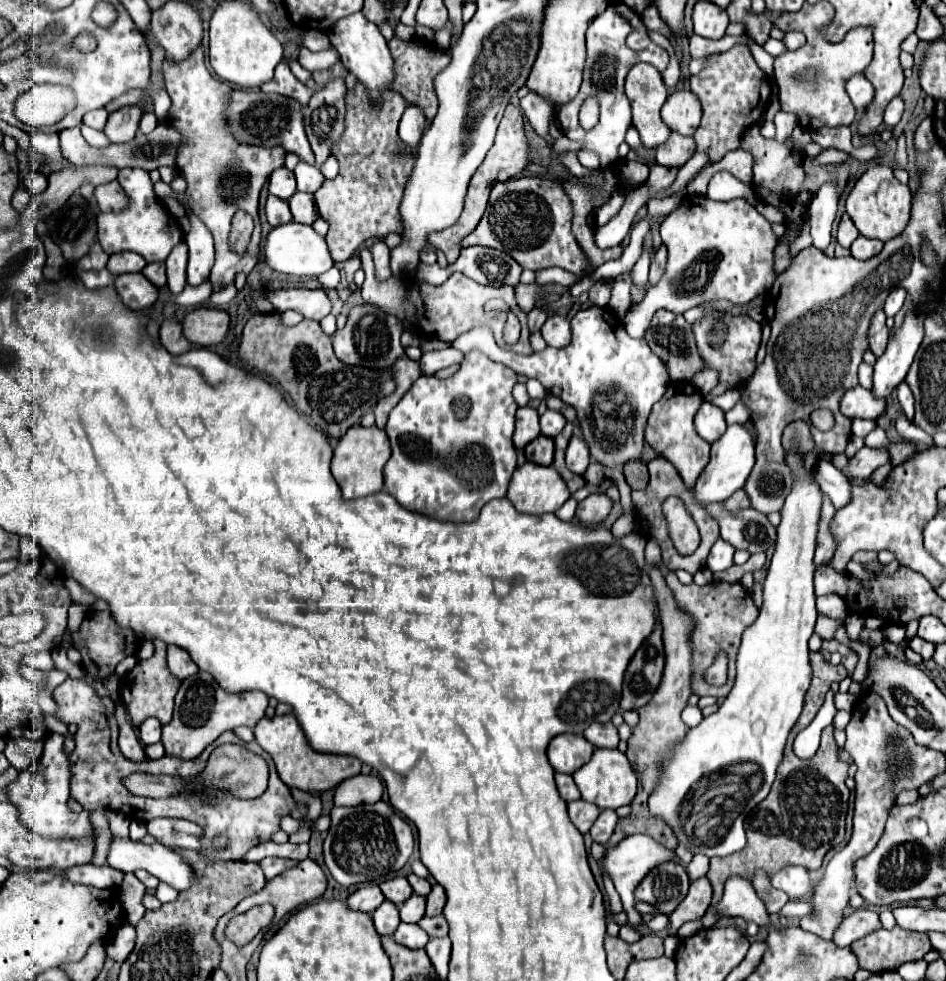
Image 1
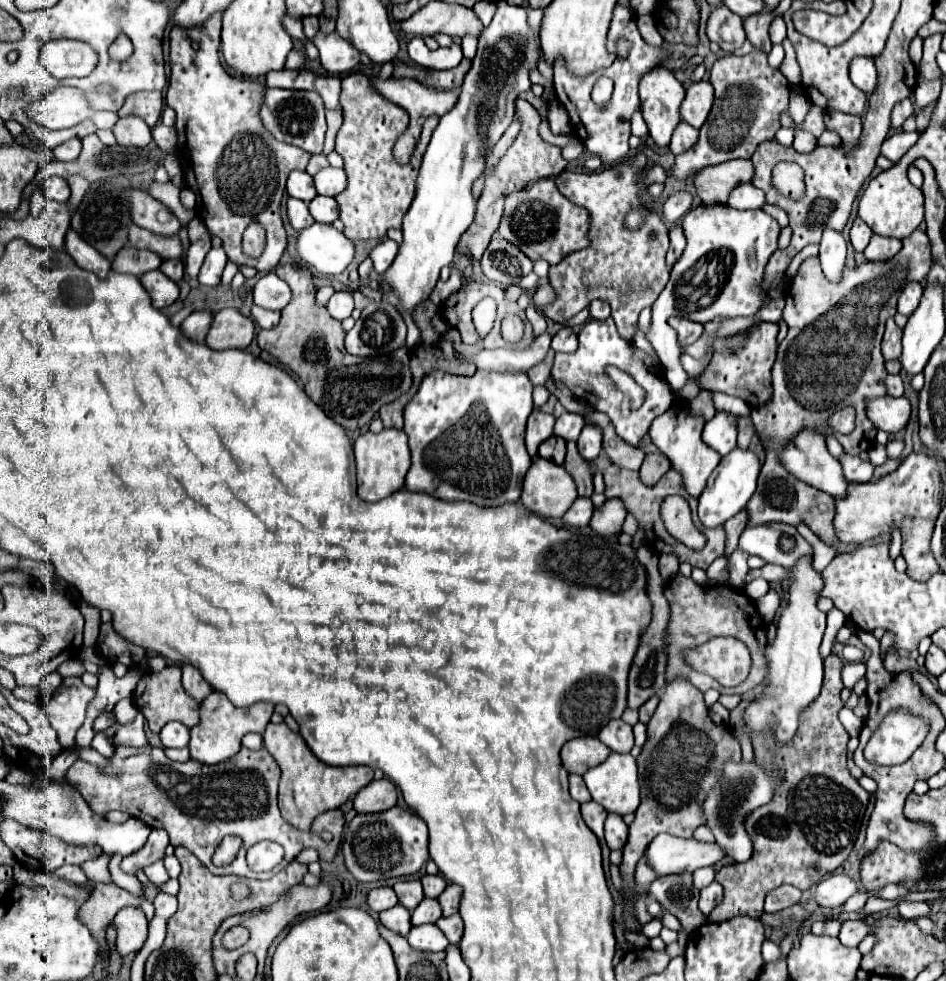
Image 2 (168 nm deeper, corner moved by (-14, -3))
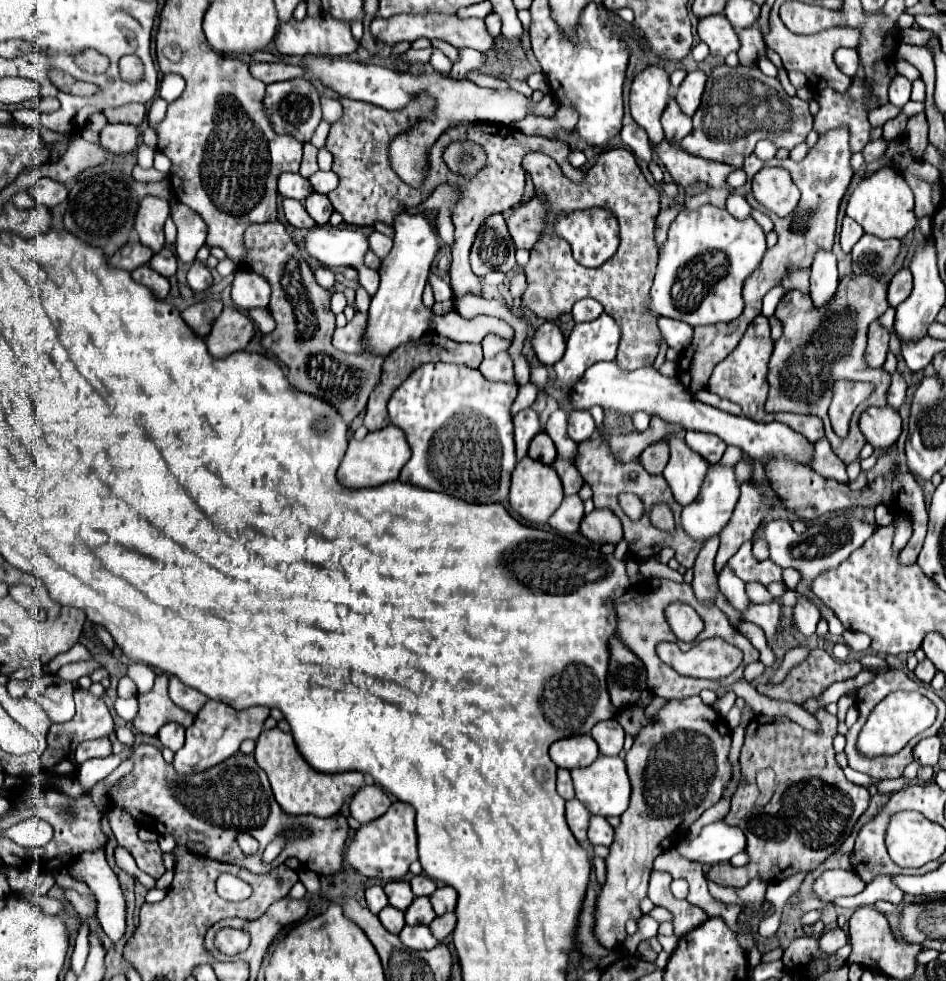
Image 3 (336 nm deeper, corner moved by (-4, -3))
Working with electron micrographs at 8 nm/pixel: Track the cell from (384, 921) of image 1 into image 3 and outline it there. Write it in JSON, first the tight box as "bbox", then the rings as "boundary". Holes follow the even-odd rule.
{"bbox":[379,906,405,934],"boundary":[[[385,906],[381,912],[379,912],[379,920],[381,924],[391,932],[391,934],[399,934],[405,926],[405,920],[403,920],[403,912],[393,908],[393,906]]]}

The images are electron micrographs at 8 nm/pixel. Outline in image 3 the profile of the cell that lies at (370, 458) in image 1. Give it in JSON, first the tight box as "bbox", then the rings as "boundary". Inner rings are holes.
{"bbox":[337,424,411,488],"boundary":[[[393,424],[387,428],[369,432],[363,440],[349,440],[347,454],[337,470],[337,478],[347,488],[369,488],[369,486],[381,486],[385,482],[393,482],[399,478],[401,468],[411,458],[411,448],[405,440],[405,432]]]}

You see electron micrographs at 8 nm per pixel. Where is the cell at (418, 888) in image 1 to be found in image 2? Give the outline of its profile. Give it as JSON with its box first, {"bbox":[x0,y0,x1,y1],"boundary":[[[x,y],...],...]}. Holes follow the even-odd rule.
{"bbox":[421,874,447,898],"boundary":[[[429,874],[421,878],[421,884],[423,884],[423,892],[427,898],[439,898],[439,894],[447,886],[447,882],[441,876],[429,876]]]}

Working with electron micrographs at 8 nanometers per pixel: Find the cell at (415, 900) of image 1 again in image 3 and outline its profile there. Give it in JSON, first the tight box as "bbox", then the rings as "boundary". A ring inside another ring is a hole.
{"bbox":[405,898,435,926],"boundary":[[[415,898],[413,904],[405,910],[405,922],[409,926],[417,926],[417,924],[429,924],[435,918],[435,912],[431,908],[429,898]]]}

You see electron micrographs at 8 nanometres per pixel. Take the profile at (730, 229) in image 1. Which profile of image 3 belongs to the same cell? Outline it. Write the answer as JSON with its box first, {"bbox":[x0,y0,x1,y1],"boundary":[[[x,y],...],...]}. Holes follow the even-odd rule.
{"bbox":[649,206,765,326],"boundary":[[[713,206],[697,212],[683,210],[671,224],[667,242],[659,248],[649,308],[659,316],[683,320],[689,326],[717,324],[729,310],[733,310],[735,320],[743,312],[743,282],[761,264],[765,250],[765,232],[753,218],[733,220],[727,210]]]}

